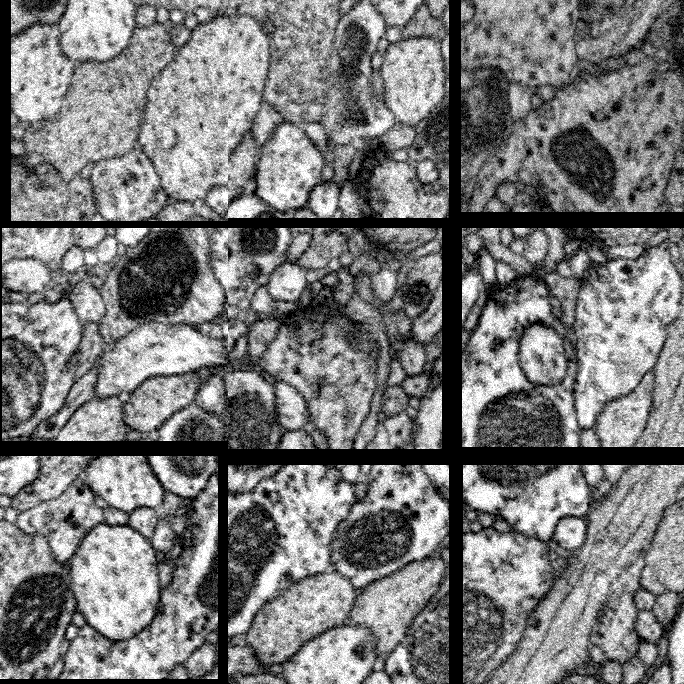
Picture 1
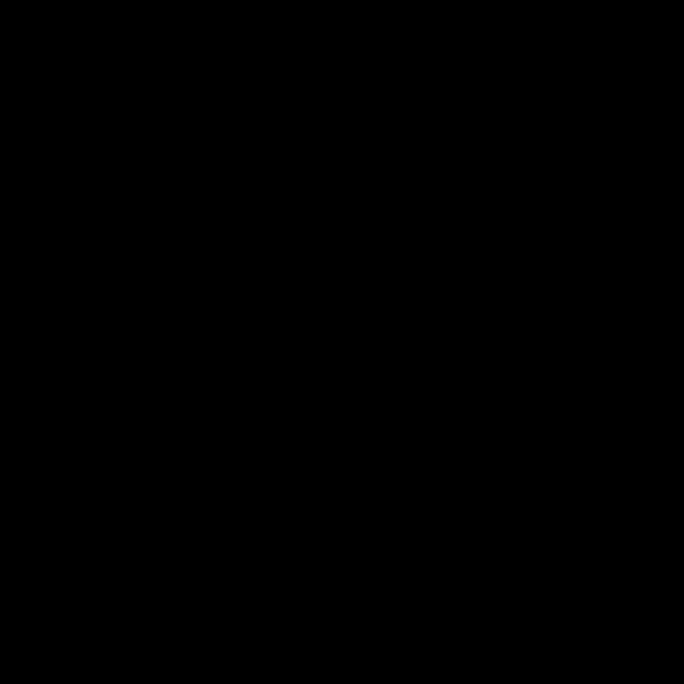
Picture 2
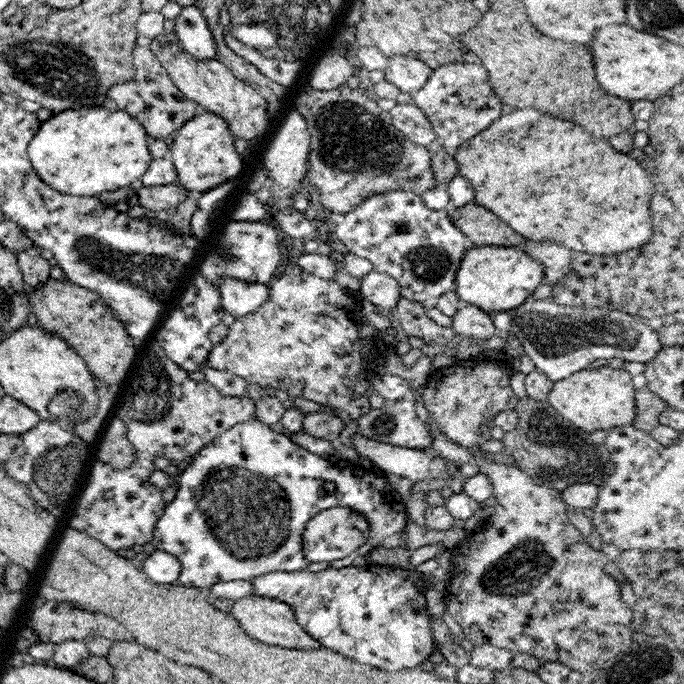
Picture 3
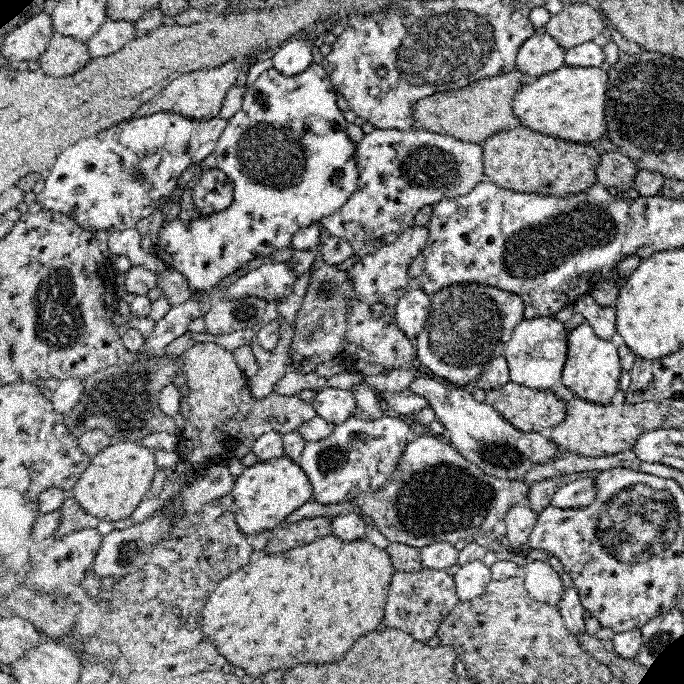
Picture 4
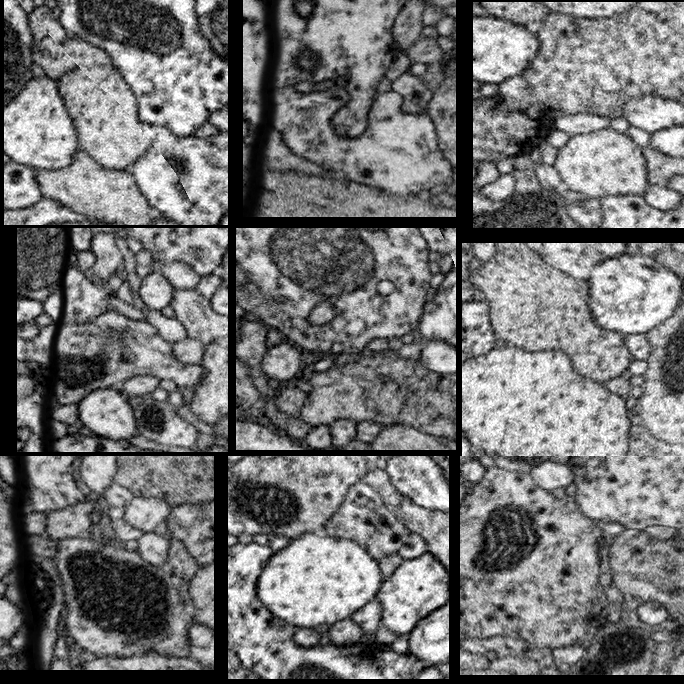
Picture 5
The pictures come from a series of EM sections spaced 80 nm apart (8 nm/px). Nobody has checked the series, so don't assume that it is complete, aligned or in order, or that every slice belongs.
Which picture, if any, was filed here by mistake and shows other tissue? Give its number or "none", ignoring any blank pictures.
none

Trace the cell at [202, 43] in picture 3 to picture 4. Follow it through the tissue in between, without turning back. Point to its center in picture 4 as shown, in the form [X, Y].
[677, 448]

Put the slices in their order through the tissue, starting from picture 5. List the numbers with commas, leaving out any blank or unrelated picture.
5, 4, 1, 3

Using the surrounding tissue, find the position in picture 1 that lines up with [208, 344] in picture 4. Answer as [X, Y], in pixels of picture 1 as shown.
[427, 244]

